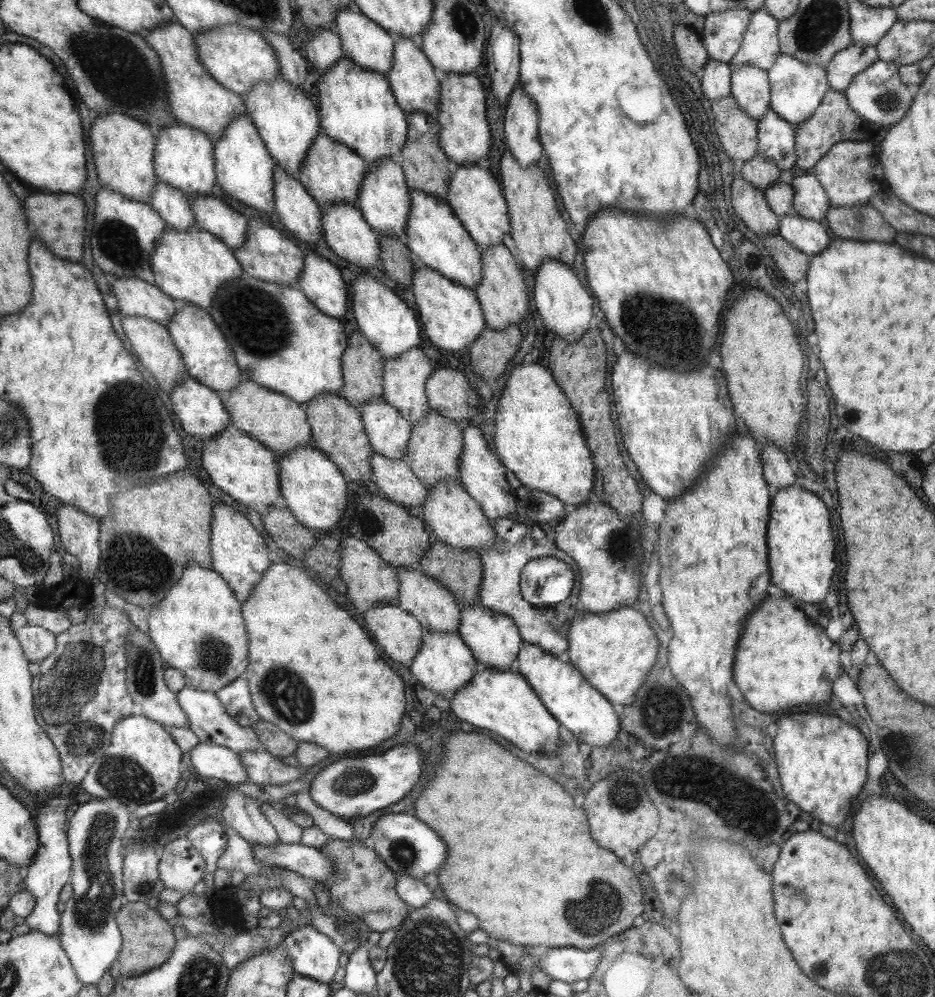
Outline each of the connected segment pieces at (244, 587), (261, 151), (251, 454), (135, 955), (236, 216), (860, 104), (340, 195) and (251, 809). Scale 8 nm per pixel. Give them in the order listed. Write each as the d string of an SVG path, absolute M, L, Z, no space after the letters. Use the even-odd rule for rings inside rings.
M217 501L211 521L211 569L234 590L240 605L270 566L271 559L259 532L247 522L247 518Z
M235 115L223 129L223 135L213 145L215 181L223 192L255 210L271 212L271 208L275 206L275 187L271 184L273 164L267 154L265 142L249 117Z
M228 426L222 432L215 434L209 441L201 443L201 466L203 466L205 474L211 478L213 486L217 486L221 492L229 494L230 498L244 507L261 510L268 506L280 505L278 458L273 451L248 436L247 433L241 433L232 426Z
M125 902L124 908L118 913L118 924L122 930L124 942L119 958L110 968L110 973L116 981L143 974L151 968L161 966L170 958L177 942L171 934L172 926L169 926L155 909L148 908L146 902Z
M209 195L189 197L189 200L197 228L210 232L232 249L243 245L248 221L245 215L229 208L221 199Z
M875 60L875 63L867 67L865 71L851 79L850 86L845 90L845 95L848 104L854 109L856 115L862 117L865 122L880 125L885 130L885 128L889 128L887 124L895 124L903 118L915 92L917 90L913 86L909 86L909 84L905 86L902 83L896 64Z
M319 132L311 141L309 152L305 155L303 164L299 167L299 174L295 179L307 188L310 195L318 203L319 208L333 205L333 203L355 205L357 198L359 198L359 187L362 184L363 177L365 177L366 169L365 161L358 153Z
M231 788L223 798L221 816L229 828L251 845L271 849L278 844L275 829L259 811L259 802Z

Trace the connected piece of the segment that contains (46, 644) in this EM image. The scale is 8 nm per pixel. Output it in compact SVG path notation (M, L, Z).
M27 624L17 629L16 634L30 662L44 661L58 648L58 635L42 626Z

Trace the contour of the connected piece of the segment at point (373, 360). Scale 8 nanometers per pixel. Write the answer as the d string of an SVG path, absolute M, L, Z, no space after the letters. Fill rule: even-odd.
M351 332L343 352L340 396L353 408L361 408L371 398L382 397L384 359L361 332Z

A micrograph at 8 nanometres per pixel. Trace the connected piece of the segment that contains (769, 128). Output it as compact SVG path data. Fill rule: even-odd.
M769 110L759 119L758 151L777 164L783 171L796 165L795 132L789 121Z

